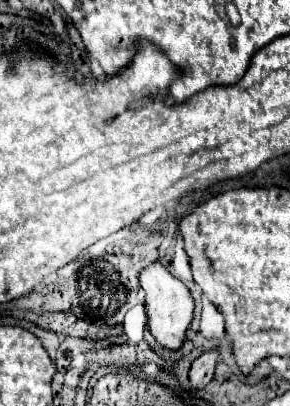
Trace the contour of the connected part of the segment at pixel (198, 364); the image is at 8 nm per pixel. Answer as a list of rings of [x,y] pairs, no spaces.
[[[205,350],[197,360],[193,360],[191,370],[189,370],[189,380],[191,380],[191,388],[203,388],[213,380],[213,370],[219,358],[219,350]]]

